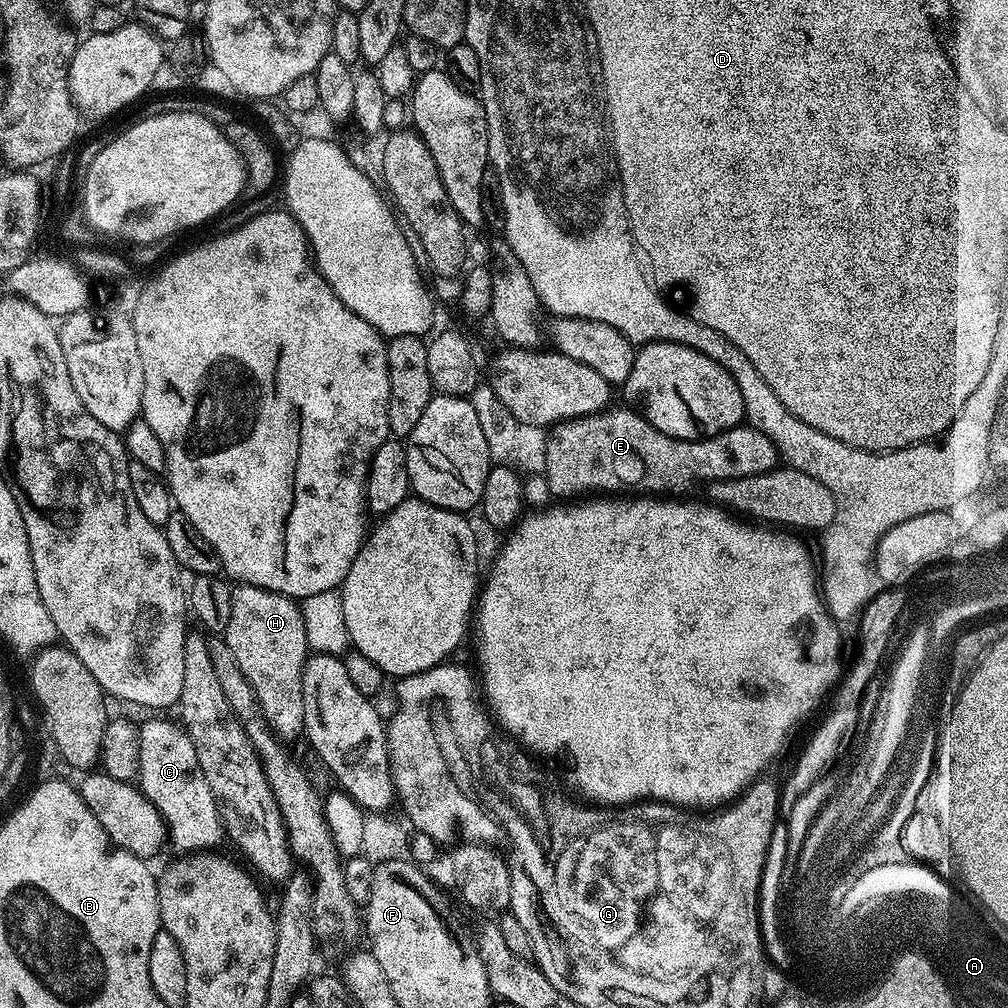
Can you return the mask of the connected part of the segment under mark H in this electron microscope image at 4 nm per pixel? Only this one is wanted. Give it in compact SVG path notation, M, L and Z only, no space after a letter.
M237 583L230 602L230 626L222 633L234 653L234 662L238 662L238 670L242 670L256 695L260 715L284 742L296 735L299 737L304 731L302 670L308 661L310 647L300 607L293 597Z

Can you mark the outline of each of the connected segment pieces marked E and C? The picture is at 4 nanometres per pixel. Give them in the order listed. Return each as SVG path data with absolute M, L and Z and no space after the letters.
M609 406L603 412L589 416L579 416L573 420L562 420L551 425L545 442L546 477L551 495L556 498L574 498L584 494L587 488L597 488L600 494L632 494L643 490L648 494L676 494L679 488L688 488L695 480L711 482L715 480L742 479L748 475L760 475L777 467L776 448L756 428L741 426L719 432L717 436L705 436L702 440L675 440L662 434L639 412L631 407Z
M148 720L139 725L140 730L140 775L138 787L141 792L154 802L168 826L168 840L176 843L181 853L191 854L197 850L208 850L222 840L220 809L212 796L210 786L196 766L196 751L190 742L187 731L179 723L171 724L168 720Z

